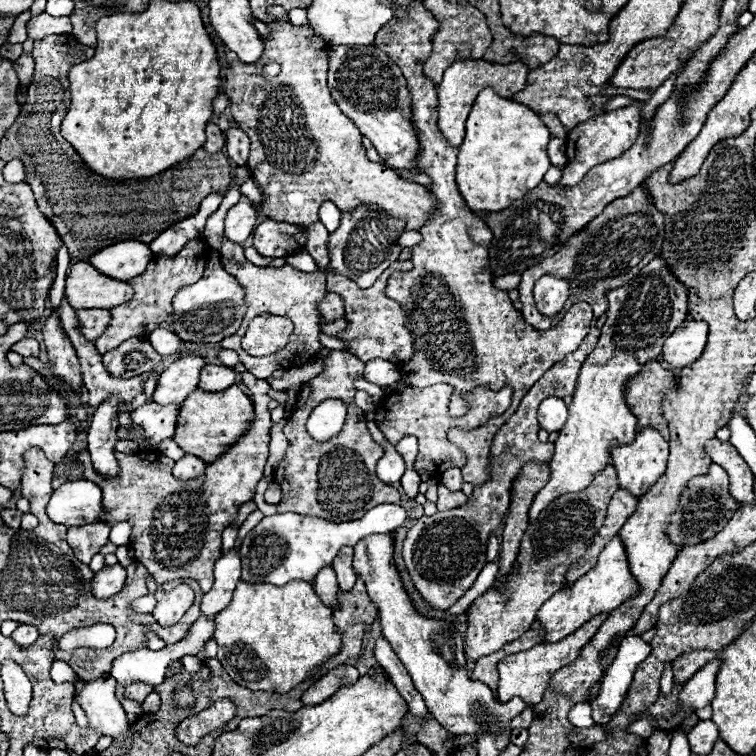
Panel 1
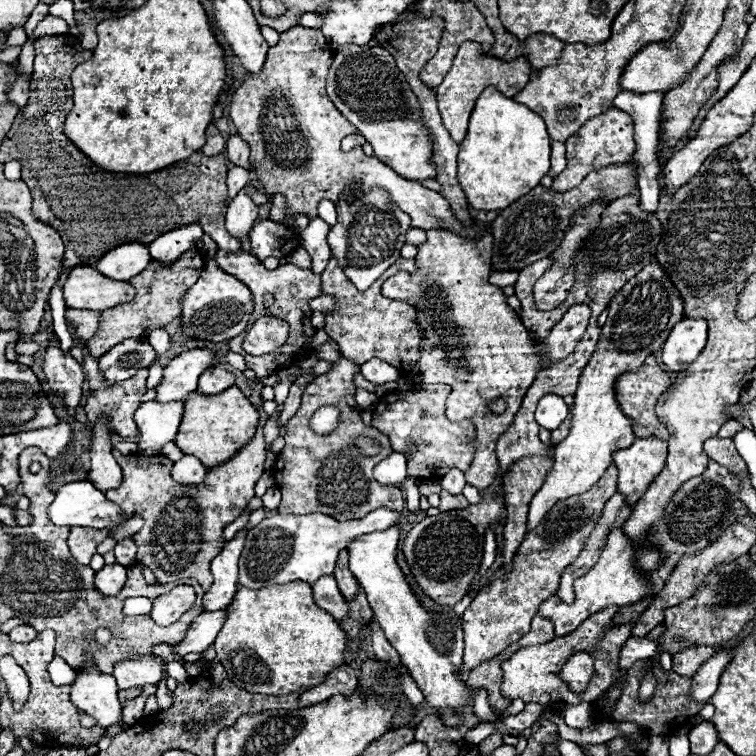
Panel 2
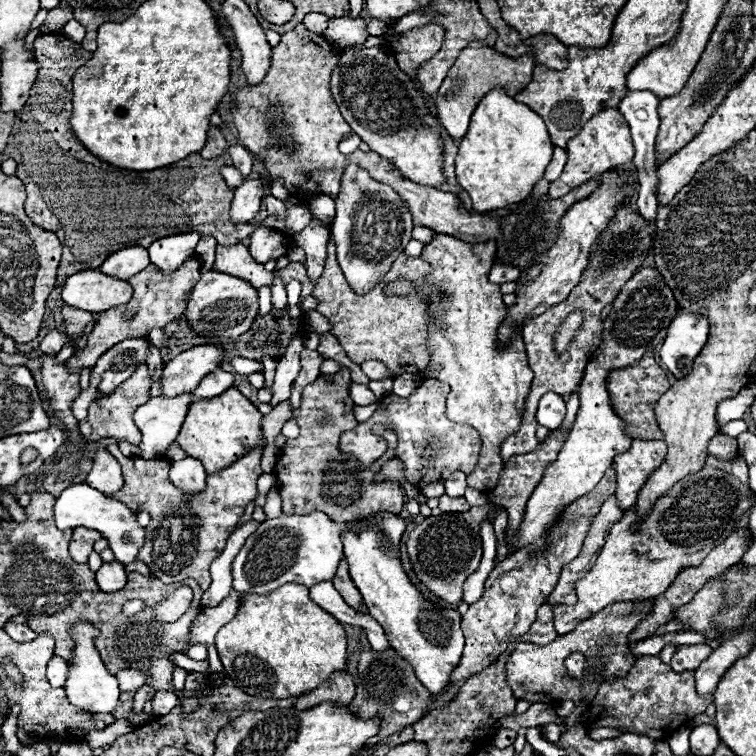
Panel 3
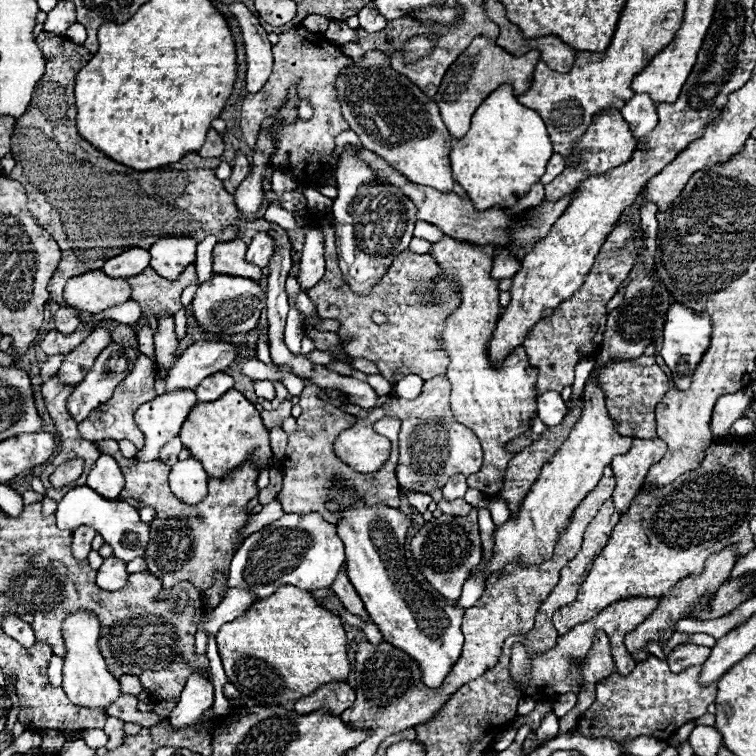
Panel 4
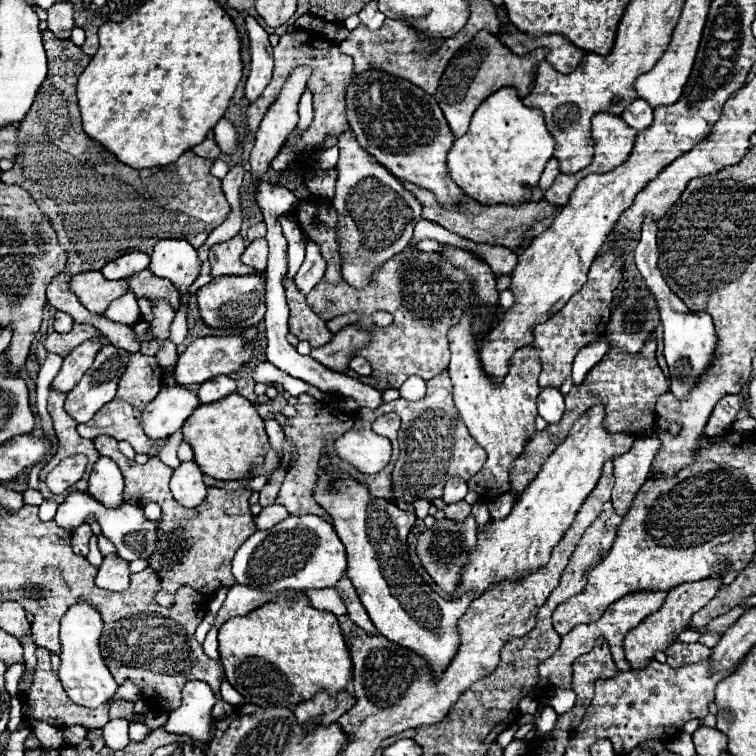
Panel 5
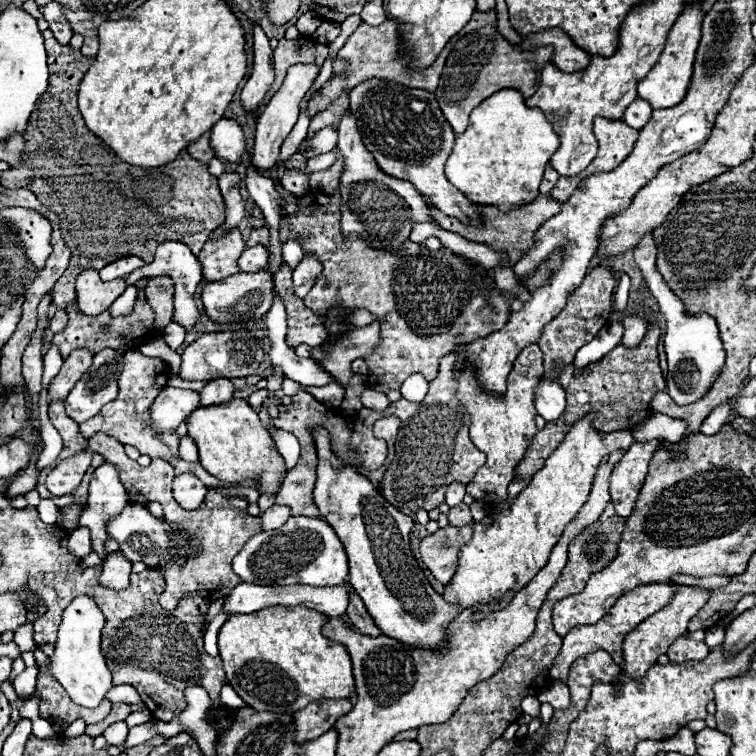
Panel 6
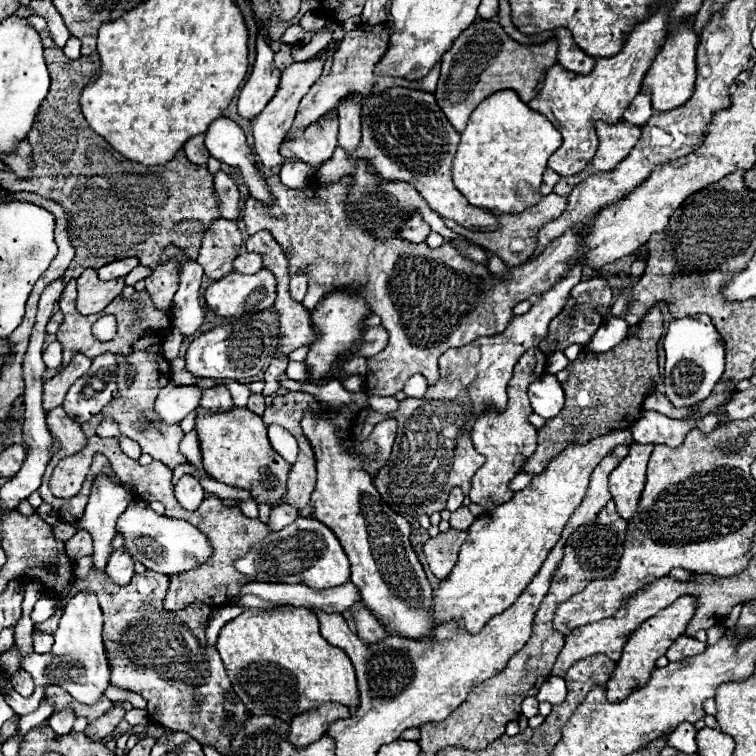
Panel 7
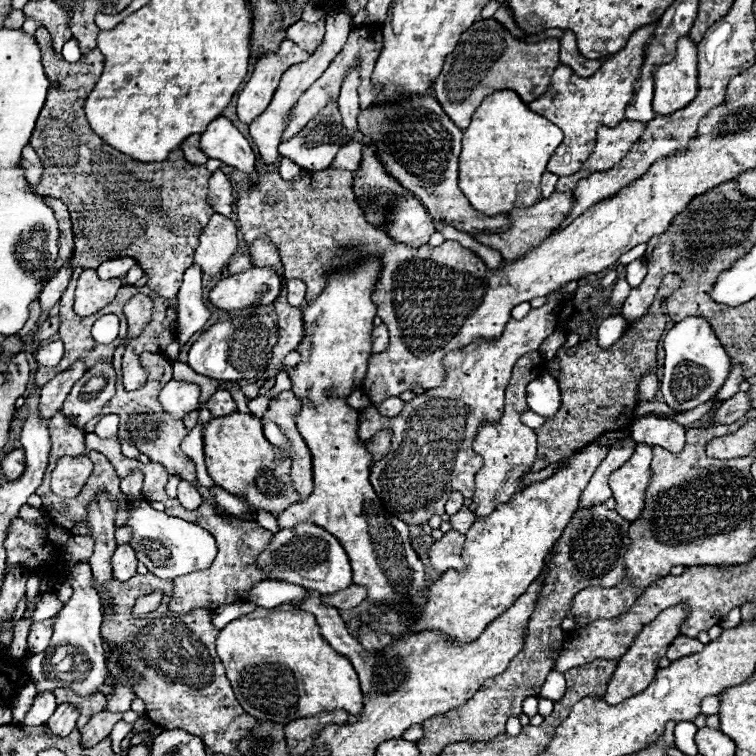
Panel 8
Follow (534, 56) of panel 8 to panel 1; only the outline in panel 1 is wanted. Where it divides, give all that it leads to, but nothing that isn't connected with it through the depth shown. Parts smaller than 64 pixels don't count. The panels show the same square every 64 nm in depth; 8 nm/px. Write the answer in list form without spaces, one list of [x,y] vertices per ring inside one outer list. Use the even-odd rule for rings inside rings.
[[[462,46],[458,52],[458,60],[446,68],[444,80],[438,84],[438,126],[444,134],[444,138],[452,146],[460,146],[464,132],[466,132],[466,120],[468,112],[480,94],[482,88],[492,86],[496,94],[502,98],[512,98],[516,92],[520,92],[526,86],[526,76],[528,76],[528,66],[524,62],[512,62],[512,64],[496,64],[496,62],[486,62],[486,60],[472,60],[470,58],[470,48]]]

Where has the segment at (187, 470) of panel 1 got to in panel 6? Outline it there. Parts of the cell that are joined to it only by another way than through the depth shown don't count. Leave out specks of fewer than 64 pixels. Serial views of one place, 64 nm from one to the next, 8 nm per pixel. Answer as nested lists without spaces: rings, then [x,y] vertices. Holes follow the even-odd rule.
[[[190,472],[176,476],[174,482],[172,482],[172,488],[174,488],[176,502],[182,508],[188,508],[188,510],[198,508],[204,502],[204,496],[208,494],[206,486],[194,474],[190,474]]]

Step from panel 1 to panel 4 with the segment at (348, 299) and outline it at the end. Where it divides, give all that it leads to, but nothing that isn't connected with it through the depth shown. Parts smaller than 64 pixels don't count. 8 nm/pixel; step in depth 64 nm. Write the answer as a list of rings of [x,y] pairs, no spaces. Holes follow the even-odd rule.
[[[308,212],[306,222],[312,228],[320,228],[320,232],[324,234],[326,256],[326,274],[318,282],[318,286],[308,290],[308,296],[314,302],[320,318],[340,320],[340,338],[352,338],[344,344],[346,354],[364,356],[366,360],[372,360],[378,366],[380,376],[384,376],[392,384],[398,384],[406,374],[418,374],[424,380],[444,374],[448,368],[448,354],[440,344],[440,336],[452,310],[460,306],[460,286],[454,284],[454,280],[442,276],[440,266],[436,264],[436,260],[432,260],[430,254],[414,254],[410,250],[404,250],[390,264],[376,288],[366,296],[358,296],[342,280],[338,268],[338,254],[332,228],[334,216],[330,212]],[[374,310],[384,312],[388,316],[388,324],[374,324],[370,318]]]

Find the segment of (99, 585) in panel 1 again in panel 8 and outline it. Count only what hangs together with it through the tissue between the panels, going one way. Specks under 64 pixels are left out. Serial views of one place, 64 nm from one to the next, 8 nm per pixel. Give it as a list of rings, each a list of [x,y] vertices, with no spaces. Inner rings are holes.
[[[122,544],[116,548],[112,556],[112,574],[116,580],[130,580],[136,574],[136,552],[132,550],[130,544]]]

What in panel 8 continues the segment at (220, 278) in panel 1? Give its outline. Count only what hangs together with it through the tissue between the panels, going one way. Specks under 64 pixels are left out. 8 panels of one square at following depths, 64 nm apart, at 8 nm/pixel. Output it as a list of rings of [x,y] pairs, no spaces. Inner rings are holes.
[[[250,268],[242,274],[232,274],[216,284],[210,292],[210,302],[222,310],[242,310],[246,306],[268,306],[282,290],[282,278],[276,270]]]

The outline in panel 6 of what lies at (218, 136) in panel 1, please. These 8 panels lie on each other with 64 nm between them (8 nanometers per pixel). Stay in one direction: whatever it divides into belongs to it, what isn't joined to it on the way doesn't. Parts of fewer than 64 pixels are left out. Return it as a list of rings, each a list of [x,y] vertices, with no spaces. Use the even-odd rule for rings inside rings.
[[[206,132],[204,136],[200,136],[196,142],[192,142],[192,144],[188,144],[188,154],[194,158],[194,160],[200,160],[200,162],[210,162],[212,158],[214,158],[214,152],[212,152],[212,148],[210,148],[210,144],[208,144],[208,140],[210,140],[210,132]]]

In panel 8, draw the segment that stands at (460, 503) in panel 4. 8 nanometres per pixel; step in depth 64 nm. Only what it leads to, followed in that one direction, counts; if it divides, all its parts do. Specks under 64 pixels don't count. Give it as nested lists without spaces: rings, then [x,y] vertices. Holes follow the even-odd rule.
[[[462,506],[462,508],[458,510],[458,514],[454,514],[454,516],[450,518],[452,528],[454,528],[456,532],[462,532],[462,534],[466,534],[468,528],[470,528],[474,522],[476,522],[476,516],[474,516],[474,512],[470,512],[466,506]]]

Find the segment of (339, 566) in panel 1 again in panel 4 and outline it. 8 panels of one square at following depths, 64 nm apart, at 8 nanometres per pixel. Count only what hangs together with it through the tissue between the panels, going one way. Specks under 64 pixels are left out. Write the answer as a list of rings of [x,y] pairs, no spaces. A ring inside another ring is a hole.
[[[340,570],[340,574],[336,576],[336,580],[334,580],[334,584],[332,584],[332,590],[336,592],[336,596],[340,598],[340,602],[344,604],[344,608],[346,608],[350,614],[358,616],[358,618],[364,620],[364,622],[370,622],[370,616],[368,616],[368,612],[364,612],[364,604],[362,604],[358,592],[354,590],[354,586],[350,584],[350,580],[348,580],[348,576],[346,576],[346,570]]]

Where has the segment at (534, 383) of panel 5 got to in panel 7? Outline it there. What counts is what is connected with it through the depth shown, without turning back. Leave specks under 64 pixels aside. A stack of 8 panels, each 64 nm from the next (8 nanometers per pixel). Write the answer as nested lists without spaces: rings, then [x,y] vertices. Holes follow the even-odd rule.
[[[530,348],[528,356],[522,356],[514,366],[514,376],[508,384],[508,406],[504,412],[484,412],[478,416],[472,428],[474,448],[486,456],[486,464],[474,474],[472,488],[468,498],[474,504],[480,504],[484,512],[494,510],[498,504],[508,502],[512,490],[508,488],[510,480],[522,470],[522,464],[536,450],[536,428],[528,424],[528,414],[532,412],[528,402],[528,386],[546,372],[546,356],[538,348]]]

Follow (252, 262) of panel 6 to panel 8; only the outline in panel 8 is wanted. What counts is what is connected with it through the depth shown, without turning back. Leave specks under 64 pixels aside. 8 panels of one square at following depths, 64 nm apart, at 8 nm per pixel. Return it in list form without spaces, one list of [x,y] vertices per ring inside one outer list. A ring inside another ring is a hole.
[[[234,256],[232,260],[230,260],[230,264],[228,264],[228,274],[238,274],[238,272],[244,272],[244,270],[248,270],[248,268],[252,268],[254,264],[252,264],[252,258],[250,256]]]

